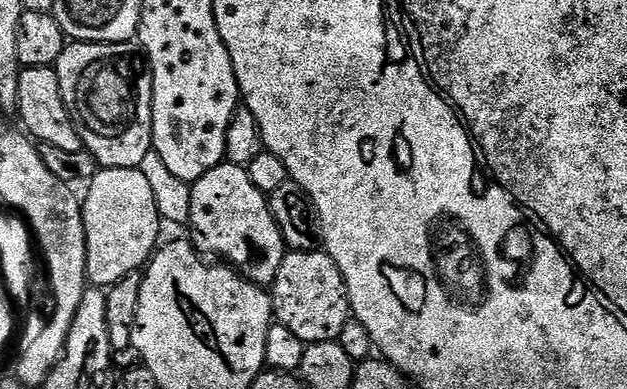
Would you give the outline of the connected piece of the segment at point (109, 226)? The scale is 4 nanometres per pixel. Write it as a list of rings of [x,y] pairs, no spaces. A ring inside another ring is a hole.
[[[99,169],[86,186],[87,198],[82,198],[85,243],[87,244],[87,279],[92,286],[110,287],[131,273],[142,270],[151,260],[160,244],[159,225],[161,218],[153,190],[145,175],[137,169]]]

